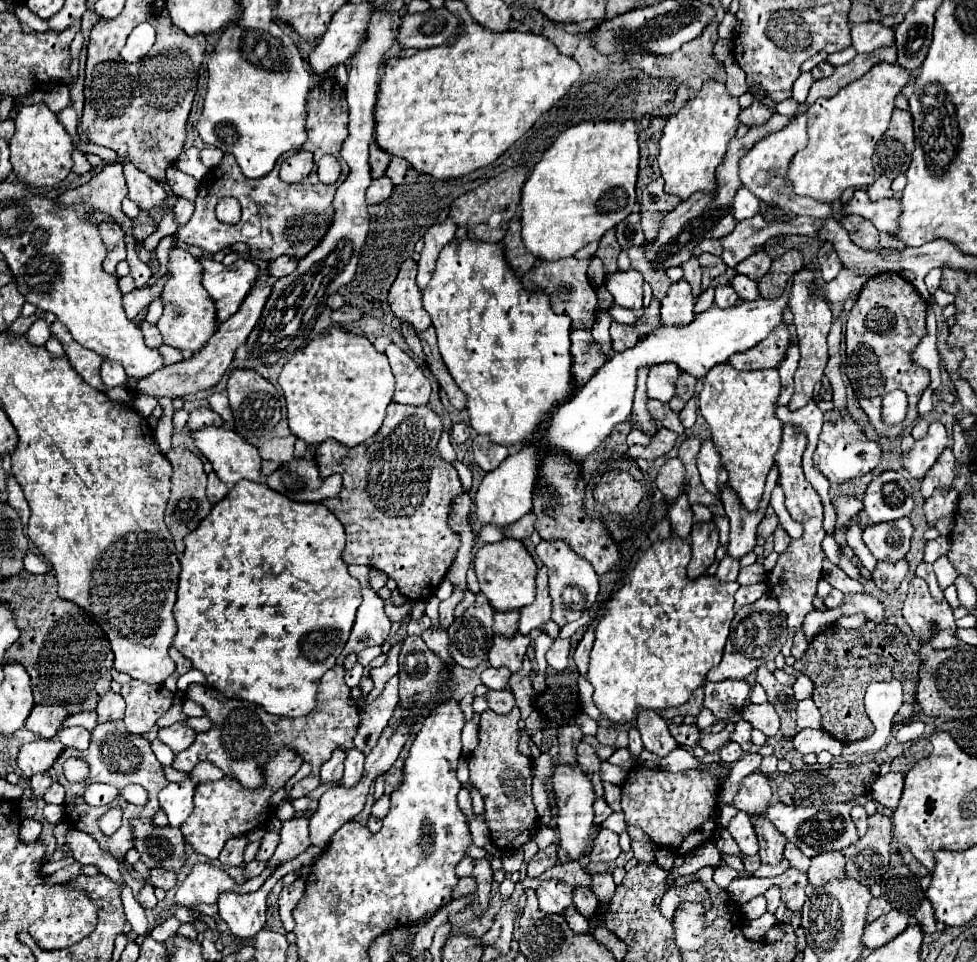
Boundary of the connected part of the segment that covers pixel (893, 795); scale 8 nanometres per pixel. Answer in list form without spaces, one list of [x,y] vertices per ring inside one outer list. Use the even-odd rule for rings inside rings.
[[[889,772],[885,776],[879,776],[875,782],[873,782],[873,788],[871,788],[871,798],[885,806],[885,808],[897,808],[899,804],[899,798],[901,798],[901,792],[903,792],[903,774],[897,774],[897,772]]]

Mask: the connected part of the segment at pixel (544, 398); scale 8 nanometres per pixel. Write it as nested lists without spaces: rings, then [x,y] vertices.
[[[463,238],[461,244],[451,242],[447,246],[445,252],[439,254],[437,258],[437,268],[435,274],[429,282],[429,286],[423,290],[423,308],[429,312],[433,326],[437,330],[437,340],[439,340],[439,352],[443,356],[443,362],[449,368],[449,374],[453,376],[453,380],[457,382],[457,386],[465,392],[467,396],[467,414],[471,420],[471,426],[477,434],[489,434],[491,442],[513,448],[517,444],[521,444],[523,440],[531,438],[533,432],[541,426],[541,422],[549,416],[549,412],[557,406],[561,406],[563,402],[567,402],[573,396],[575,390],[575,378],[573,378],[573,356],[571,356],[571,322],[567,316],[559,316],[551,310],[549,306],[549,298],[545,298],[543,294],[529,294],[523,290],[521,282],[515,278],[513,272],[509,272],[509,266],[505,266],[505,258],[501,258],[501,246],[499,244],[485,244],[485,242],[477,242],[471,238]]]

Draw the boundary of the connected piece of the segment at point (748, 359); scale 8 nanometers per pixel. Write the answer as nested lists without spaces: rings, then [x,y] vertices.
[[[779,326],[769,338],[753,346],[751,350],[733,354],[729,358],[729,364],[737,370],[759,370],[759,368],[777,368],[787,354],[787,348],[791,344],[791,334],[785,326]]]

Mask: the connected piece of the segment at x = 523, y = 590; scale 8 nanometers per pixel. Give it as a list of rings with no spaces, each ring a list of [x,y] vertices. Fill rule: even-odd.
[[[505,538],[495,544],[485,544],[483,548],[477,550],[473,566],[481,586],[481,594],[485,594],[485,598],[497,612],[521,610],[523,606],[529,606],[533,602],[537,594],[537,586],[535,586],[537,566],[519,540]]]

